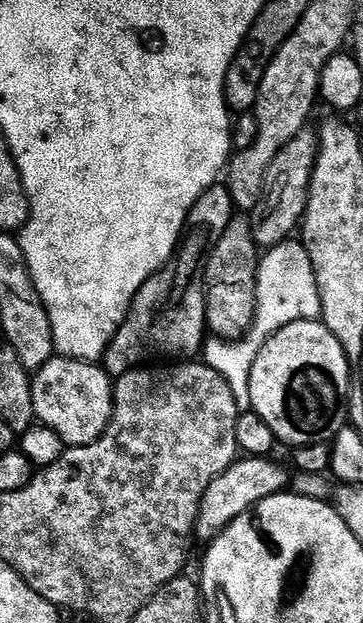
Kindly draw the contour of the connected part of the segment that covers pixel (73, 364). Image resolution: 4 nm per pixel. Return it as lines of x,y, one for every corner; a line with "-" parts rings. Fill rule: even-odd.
55,357
33,376
34,413
43,427
51,427
70,447
92,445
111,430
110,422
116,419
116,383
97,362
69,357

